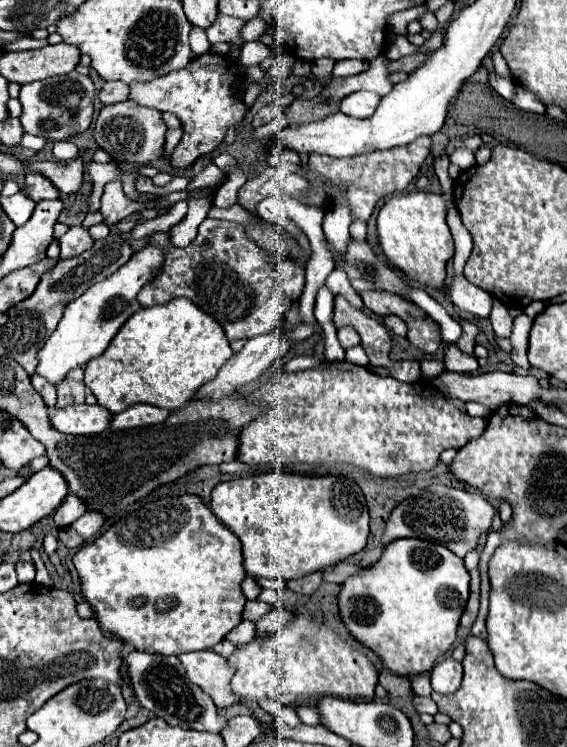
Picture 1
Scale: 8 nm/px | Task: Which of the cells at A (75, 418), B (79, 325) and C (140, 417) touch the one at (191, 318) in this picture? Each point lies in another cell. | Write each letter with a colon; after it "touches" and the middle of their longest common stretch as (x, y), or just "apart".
A: touches (105, 409)
B: touches (113, 337)
C: touches (143, 403)

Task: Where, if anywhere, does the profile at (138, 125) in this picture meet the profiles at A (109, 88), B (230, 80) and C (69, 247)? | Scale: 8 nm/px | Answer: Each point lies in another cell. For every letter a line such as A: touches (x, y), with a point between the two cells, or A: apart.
A: touches (116, 103)
B: touches (145, 106)
C: apart

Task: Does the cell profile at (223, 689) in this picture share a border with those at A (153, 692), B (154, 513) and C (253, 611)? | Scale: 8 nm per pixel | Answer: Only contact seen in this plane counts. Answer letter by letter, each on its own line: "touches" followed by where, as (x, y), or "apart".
A: touches (197, 684)
B: touches (194, 650)
C: apart

